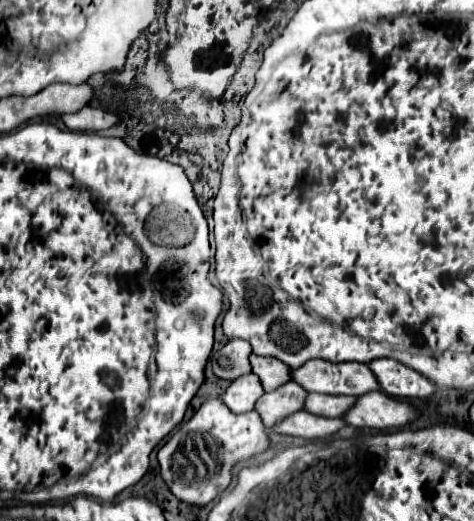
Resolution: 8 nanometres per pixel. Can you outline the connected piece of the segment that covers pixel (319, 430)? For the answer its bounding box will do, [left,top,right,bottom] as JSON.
[274,410,344,440]

